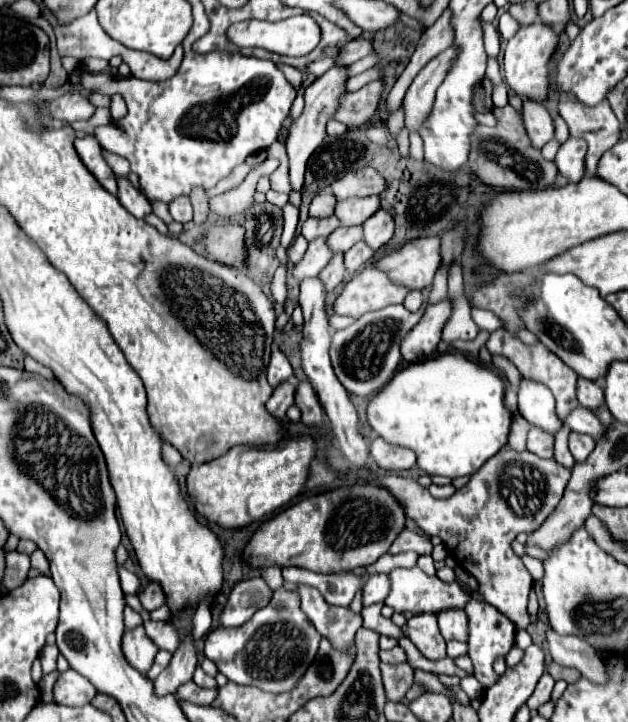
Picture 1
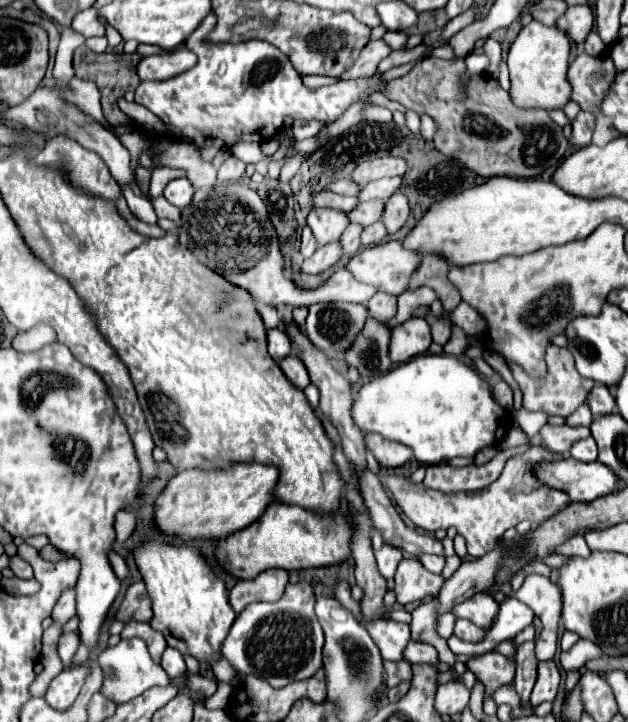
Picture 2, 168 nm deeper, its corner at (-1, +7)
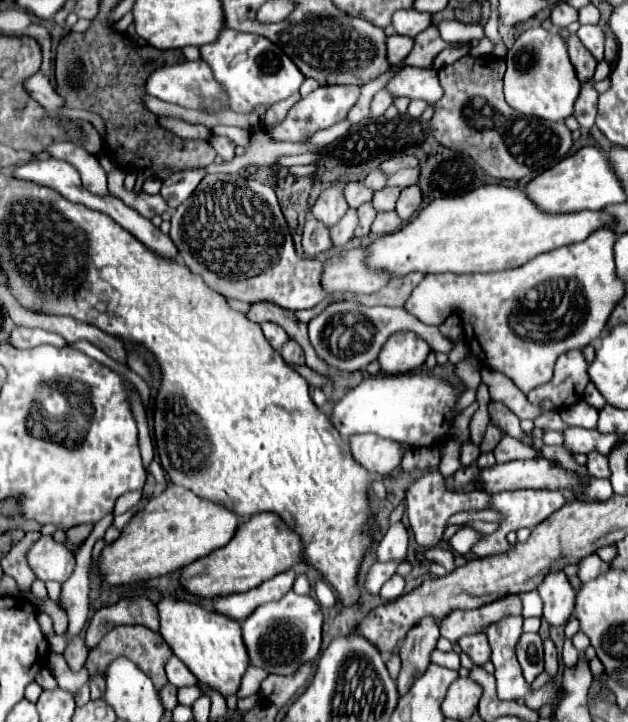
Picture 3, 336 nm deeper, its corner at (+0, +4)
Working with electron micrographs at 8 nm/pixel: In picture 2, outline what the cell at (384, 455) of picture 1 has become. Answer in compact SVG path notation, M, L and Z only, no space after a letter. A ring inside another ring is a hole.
M367 434L365 440L367 440L367 448L373 452L375 460L383 468L399 468L413 458L411 448L407 448L405 444L399 444L399 442L385 440L379 434Z

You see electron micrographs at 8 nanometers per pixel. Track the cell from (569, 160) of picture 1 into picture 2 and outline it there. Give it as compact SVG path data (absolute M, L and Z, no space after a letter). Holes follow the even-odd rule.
M579 112L575 122L573 122L571 144L575 148L589 146L591 144L591 136L593 136L593 128L595 128L595 116L591 116L591 112Z

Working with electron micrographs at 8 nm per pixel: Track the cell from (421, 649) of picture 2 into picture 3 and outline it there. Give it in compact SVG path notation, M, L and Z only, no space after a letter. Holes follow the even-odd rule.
M434 651L432 653L432 661L442 665L442 667L448 667L448 669L454 669L458 671L460 669L460 657L456 651L448 651L448 653L442 653L442 651Z

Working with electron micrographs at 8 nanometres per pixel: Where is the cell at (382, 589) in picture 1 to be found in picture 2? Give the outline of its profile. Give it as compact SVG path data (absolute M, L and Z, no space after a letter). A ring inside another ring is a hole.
M383 544L383 548L375 552L375 558L377 558L377 566L379 566L381 576L385 580L389 580L395 576L395 570L397 570L403 554L397 548L385 548L385 544Z

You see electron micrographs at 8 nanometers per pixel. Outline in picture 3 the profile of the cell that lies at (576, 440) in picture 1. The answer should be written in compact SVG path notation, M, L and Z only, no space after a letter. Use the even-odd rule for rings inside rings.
M590 453L588 455L588 473L592 477L602 477L602 479L610 479L610 467L608 467L608 457L598 455L598 453Z

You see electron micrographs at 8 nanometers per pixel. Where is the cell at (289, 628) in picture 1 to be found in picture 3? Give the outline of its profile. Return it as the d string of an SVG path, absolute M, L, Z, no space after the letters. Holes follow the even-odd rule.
M290 591L280 601L258 607L244 623L242 637L250 655L250 663L276 675L292 675L302 663L314 661L320 653L322 611L310 595L296 595Z

